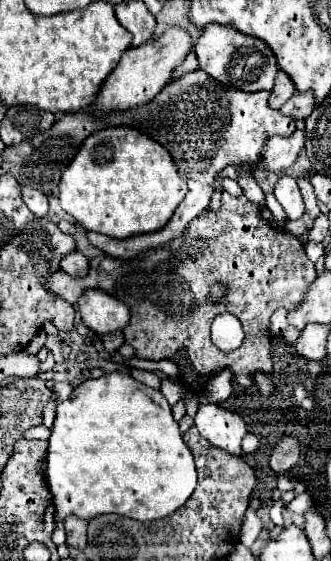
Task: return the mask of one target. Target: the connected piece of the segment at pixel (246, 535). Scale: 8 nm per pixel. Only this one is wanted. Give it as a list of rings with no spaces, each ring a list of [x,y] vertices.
[[[246,512],[244,516],[244,524],[240,531],[240,543],[246,543],[246,545],[252,545],[258,538],[263,528],[269,529],[269,523],[260,522],[260,518],[256,516],[256,512]]]

